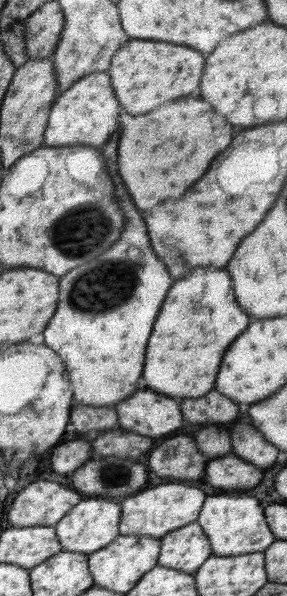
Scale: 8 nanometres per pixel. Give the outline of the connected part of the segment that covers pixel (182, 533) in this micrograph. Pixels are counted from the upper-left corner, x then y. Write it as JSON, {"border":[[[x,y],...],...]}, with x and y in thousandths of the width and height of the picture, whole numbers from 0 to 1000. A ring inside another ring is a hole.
{"border":[[[690,874],[589,893],[564,903],[554,946],[683,963],[742,931],[735,906]]]}

